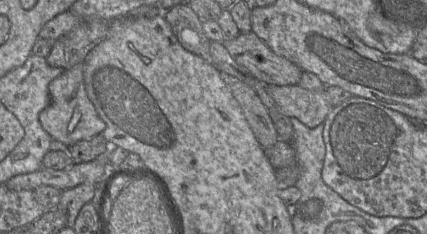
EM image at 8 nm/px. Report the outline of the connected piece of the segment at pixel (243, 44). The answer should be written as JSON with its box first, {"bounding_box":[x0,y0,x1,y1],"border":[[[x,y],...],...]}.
{"bounding_box":[223,31,303,85],"border":[[[253,31],[240,33],[234,39],[225,39],[223,46],[228,50],[232,58],[249,70],[257,79],[268,85],[296,85],[299,83],[303,70],[289,61],[287,58],[276,54]]]}

